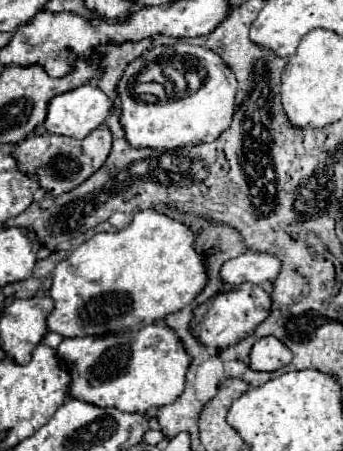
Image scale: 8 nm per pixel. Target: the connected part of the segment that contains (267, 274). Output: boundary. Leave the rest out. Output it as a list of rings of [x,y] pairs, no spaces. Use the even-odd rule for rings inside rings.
[[[246,252],[238,258],[224,262],[224,268],[220,268],[220,280],[230,286],[238,286],[244,282],[260,286],[272,282],[278,276],[278,272],[280,260],[276,256]]]

